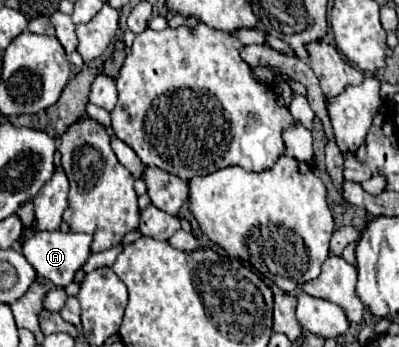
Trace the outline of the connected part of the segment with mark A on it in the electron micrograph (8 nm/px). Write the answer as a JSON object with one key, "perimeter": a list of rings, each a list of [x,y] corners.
{"perimeter":[[[37,231],[25,237],[21,243],[21,253],[33,265],[37,275],[49,279],[57,287],[65,287],[73,281],[77,269],[83,267],[91,253],[91,237],[87,233],[63,233],[63,231]]]}

